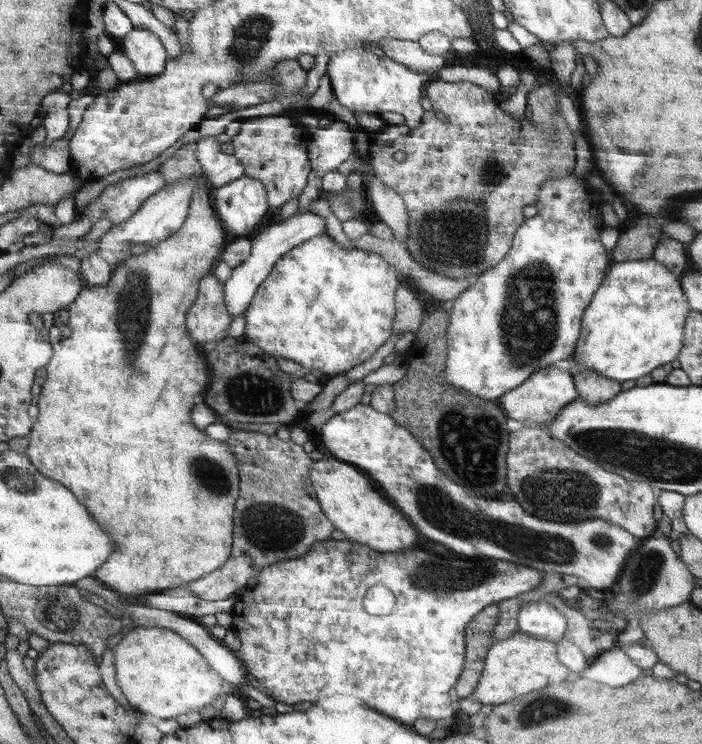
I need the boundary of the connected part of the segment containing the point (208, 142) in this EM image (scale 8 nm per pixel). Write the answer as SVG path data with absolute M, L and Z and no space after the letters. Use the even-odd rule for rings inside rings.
M206 136L200 138L196 146L202 176L216 189L245 175L244 166L233 155L221 152L220 144L216 136Z

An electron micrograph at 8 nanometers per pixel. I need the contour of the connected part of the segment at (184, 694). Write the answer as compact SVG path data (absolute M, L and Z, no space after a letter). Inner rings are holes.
M136 627L114 647L114 660L117 684L129 704L134 704L134 708L153 721L176 718L190 710L199 711L222 696L224 679L190 642L168 628Z

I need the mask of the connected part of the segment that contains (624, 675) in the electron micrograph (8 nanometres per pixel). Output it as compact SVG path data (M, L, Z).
M613 647L612 650L605 652L601 651L595 659L592 659L588 668L585 668L579 676L586 676L602 684L610 684L614 688L630 684L634 678L640 678L648 672L632 662L620 648Z

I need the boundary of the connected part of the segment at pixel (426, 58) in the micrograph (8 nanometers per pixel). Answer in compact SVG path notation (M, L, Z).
M383 38L378 45L398 64L406 65L406 68L413 69L414 72L435 72L447 66L447 60L442 56L428 54L418 42L409 40L398 40L396 38Z

